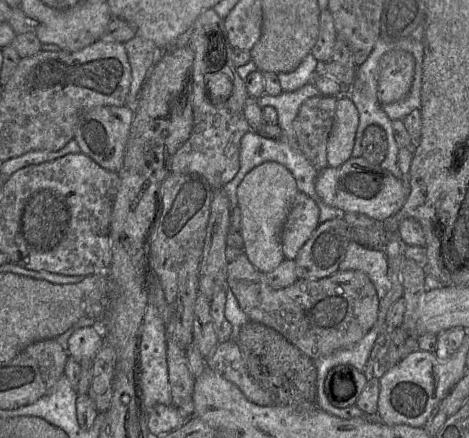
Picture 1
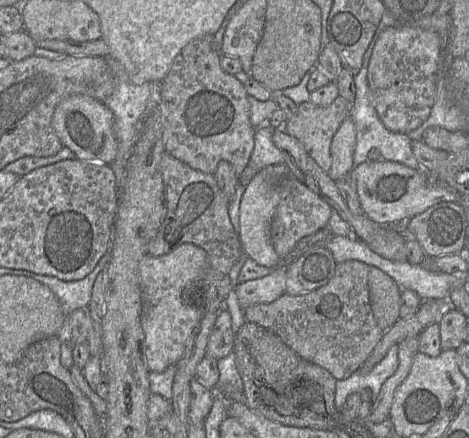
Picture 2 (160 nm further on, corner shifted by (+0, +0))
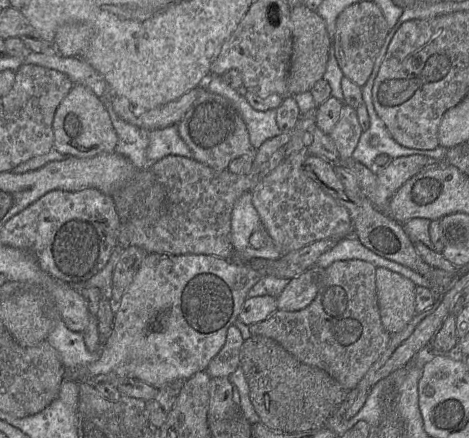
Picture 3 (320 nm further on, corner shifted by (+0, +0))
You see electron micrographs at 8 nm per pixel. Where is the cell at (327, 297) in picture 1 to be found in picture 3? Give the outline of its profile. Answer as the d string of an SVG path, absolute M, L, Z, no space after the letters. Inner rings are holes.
M342 260L325 268L314 300L299 311L277 309L266 320L249 326L252 336L264 336L279 343L300 362L327 372L347 391L354 389L387 348L391 335L384 328L377 300L376 267L363 260Z

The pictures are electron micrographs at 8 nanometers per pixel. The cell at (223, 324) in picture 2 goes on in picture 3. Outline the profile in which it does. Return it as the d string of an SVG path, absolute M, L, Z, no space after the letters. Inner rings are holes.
M235 325L227 330L224 346L210 361L206 371L210 378L229 376L240 366L240 352L244 339Z

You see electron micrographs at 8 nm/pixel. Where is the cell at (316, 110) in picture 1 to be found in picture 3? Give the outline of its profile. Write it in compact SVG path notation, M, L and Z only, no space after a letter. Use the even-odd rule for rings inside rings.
M347 104L342 106L340 117L329 134L341 159L349 159L356 148L362 128L356 110Z

